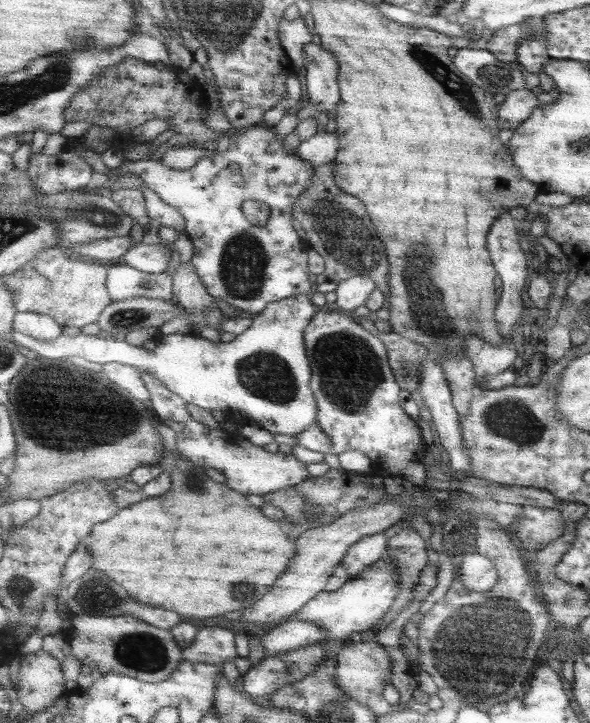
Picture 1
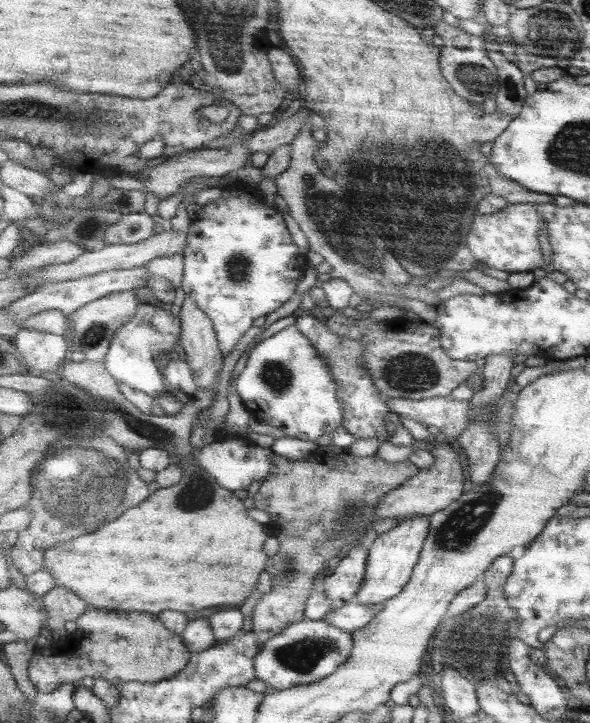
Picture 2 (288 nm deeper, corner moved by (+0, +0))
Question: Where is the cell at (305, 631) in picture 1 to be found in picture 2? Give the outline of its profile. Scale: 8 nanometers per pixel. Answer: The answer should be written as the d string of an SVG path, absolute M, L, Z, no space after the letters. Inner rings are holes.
M347 604L343 608L335 608L327 614L327 618L323 618L323 622L341 628L347 634L355 634L357 630L365 628L367 624L373 622L373 618L377 616L377 612L369 606L361 606L361 604Z

